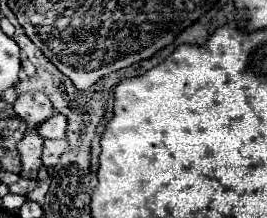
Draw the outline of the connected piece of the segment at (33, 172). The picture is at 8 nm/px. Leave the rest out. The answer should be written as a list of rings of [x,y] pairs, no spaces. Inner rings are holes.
[[[29,129],[27,135],[17,143],[17,151],[21,155],[21,173],[23,179],[37,179],[37,171],[41,169],[41,137],[37,131]]]

